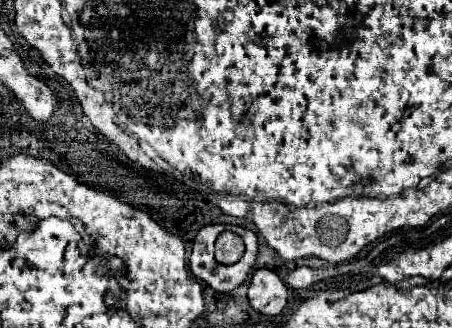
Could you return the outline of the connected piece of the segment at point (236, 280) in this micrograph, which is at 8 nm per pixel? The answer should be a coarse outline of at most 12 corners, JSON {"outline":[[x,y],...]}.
{"outline":[[213,225],[199,229],[191,273],[219,293],[237,289],[257,257],[257,235],[235,225],[245,255],[235,265],[215,261]]}

